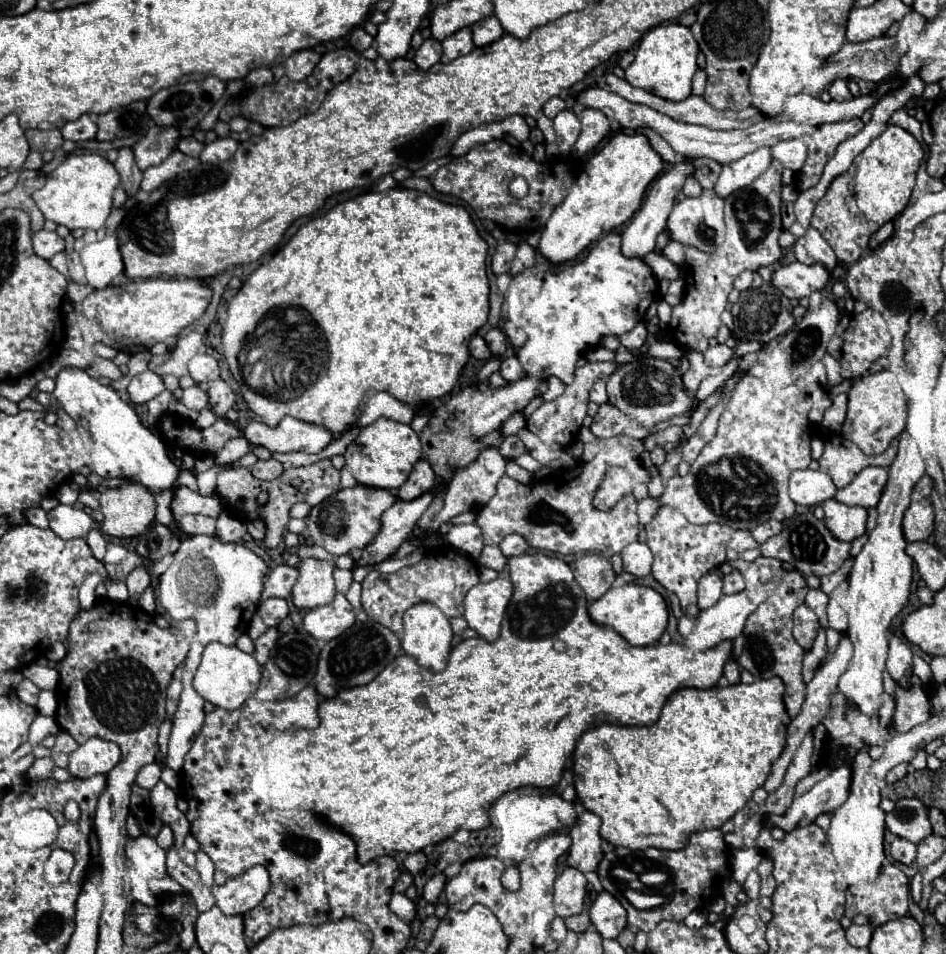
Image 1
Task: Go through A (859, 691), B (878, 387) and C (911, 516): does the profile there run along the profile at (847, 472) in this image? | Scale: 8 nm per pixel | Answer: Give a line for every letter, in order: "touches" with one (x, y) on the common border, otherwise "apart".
A: touches (896, 453)
B: touches (864, 452)
C: apart

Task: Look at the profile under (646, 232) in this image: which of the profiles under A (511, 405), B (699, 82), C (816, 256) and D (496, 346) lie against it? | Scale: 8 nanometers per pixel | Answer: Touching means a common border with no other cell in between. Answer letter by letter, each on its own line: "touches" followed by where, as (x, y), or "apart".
A: touches (621, 249)
B: apart
C: apart
D: apart

